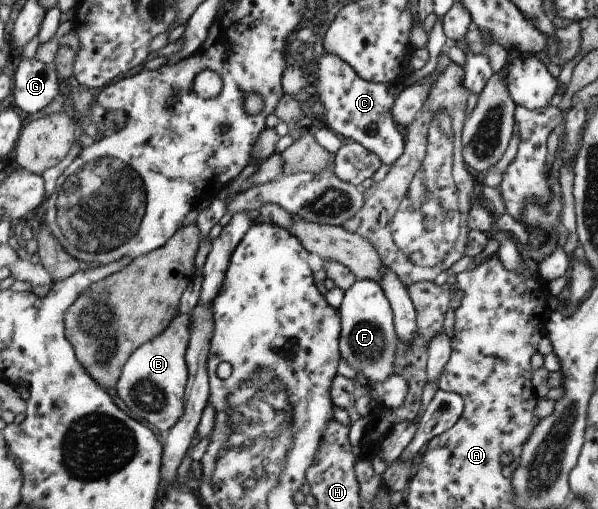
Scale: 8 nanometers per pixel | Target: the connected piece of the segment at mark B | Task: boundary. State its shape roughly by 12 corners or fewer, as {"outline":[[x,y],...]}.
{"outline":[[191,314],[145,342],[117,395],[165,436],[185,412]]}

